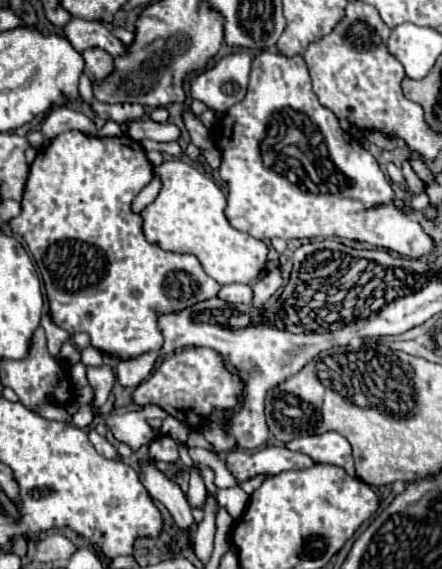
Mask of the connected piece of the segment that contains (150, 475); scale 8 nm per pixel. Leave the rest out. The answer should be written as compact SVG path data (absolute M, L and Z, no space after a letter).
M143 462L143 464L141 464L141 470L143 470L143 474L145 474L143 484L145 484L147 492L149 492L155 500L163 502L165 508L169 510L169 514L173 516L175 526L187 532L187 530L193 526L195 520L193 520L193 516L191 516L191 508L189 508L189 504L187 504L181 488L175 484L175 480L165 478L165 476L153 466L153 462Z

